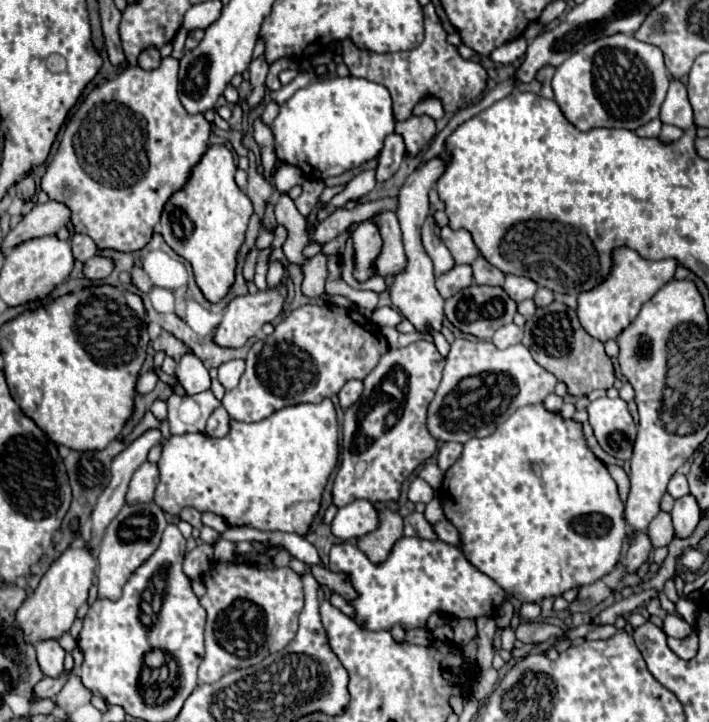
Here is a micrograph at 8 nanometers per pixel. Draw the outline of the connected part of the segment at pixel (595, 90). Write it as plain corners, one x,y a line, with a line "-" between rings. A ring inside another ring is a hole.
612,34
608,38
600,38
596,42
590,42
576,54
572,54
568,60
564,60
552,78
552,90
554,90
554,100
562,108
564,116
582,132
588,132
592,128
626,128
626,130
636,130
650,120
658,118
660,106
666,98
670,84
668,70
664,66
664,56
662,50
636,40
632,34

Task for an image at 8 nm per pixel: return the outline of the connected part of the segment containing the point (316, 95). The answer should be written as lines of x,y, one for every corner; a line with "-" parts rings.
352,76
316,80
280,106
272,132
278,160
300,168
306,178
340,176
374,160
384,146
384,138
394,134
390,92
382,84

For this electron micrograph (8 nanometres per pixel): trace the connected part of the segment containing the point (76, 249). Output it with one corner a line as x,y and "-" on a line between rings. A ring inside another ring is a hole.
74,234
74,238
72,238
72,252
74,252
76,260
86,262
88,258
92,258
98,252
98,248
96,248
96,244
94,244
94,240
90,236

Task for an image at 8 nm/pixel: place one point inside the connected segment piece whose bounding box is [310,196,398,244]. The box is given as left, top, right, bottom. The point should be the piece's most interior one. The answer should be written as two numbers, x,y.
336,223

